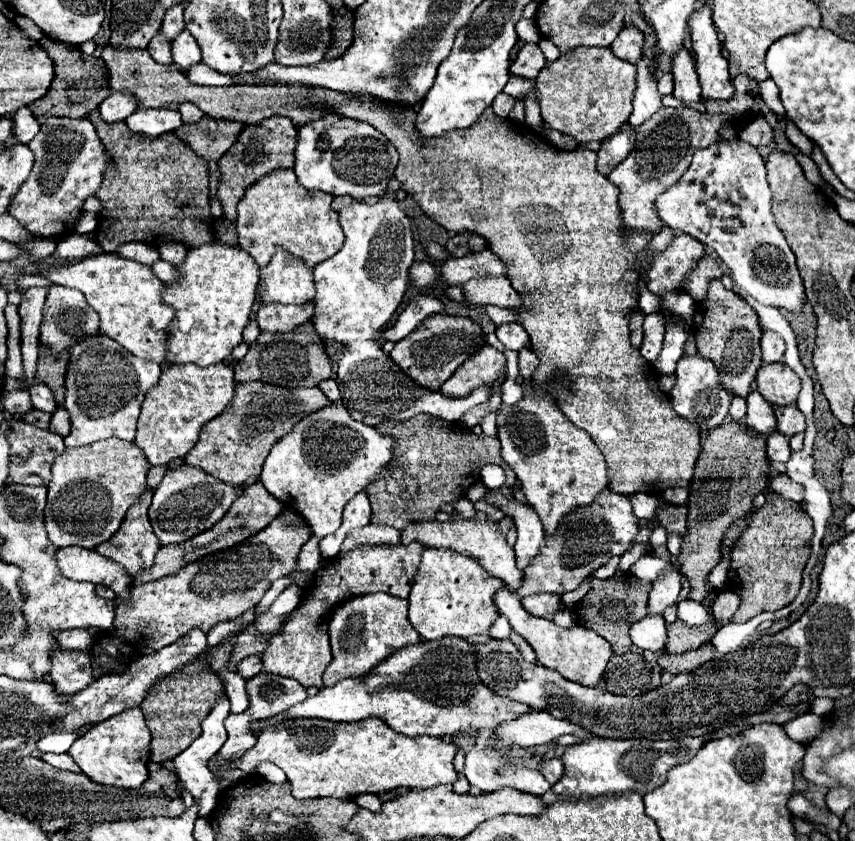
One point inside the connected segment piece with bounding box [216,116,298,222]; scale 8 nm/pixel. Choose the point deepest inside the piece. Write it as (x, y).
(260, 149)

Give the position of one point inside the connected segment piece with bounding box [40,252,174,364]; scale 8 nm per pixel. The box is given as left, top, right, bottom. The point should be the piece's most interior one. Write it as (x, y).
(128, 297)

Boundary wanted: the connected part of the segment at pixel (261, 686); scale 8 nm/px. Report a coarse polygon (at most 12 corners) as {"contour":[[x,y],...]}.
{"contour":[[260,672],[246,682],[252,720],[306,700],[292,678]]}

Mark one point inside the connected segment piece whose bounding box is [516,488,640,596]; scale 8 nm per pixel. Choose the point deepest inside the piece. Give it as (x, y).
(589, 536)

